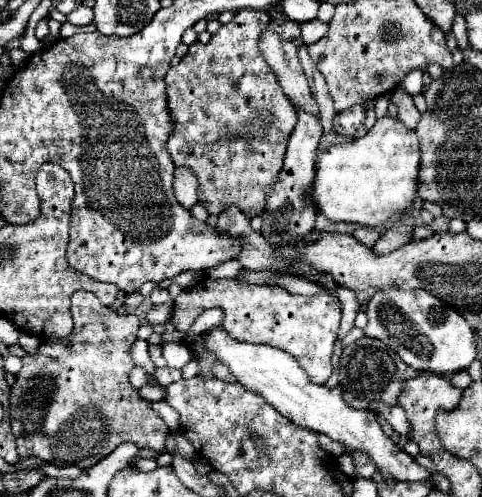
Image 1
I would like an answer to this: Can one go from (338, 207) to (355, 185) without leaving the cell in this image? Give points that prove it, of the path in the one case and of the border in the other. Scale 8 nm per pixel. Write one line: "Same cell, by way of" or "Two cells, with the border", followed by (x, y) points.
Same cell, by way of (346, 197)

